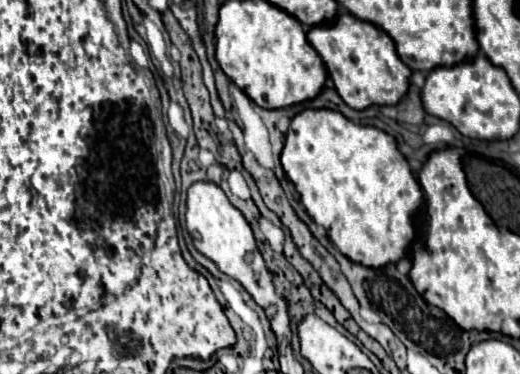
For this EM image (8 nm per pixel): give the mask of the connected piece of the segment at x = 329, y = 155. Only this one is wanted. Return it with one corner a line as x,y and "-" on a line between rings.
304,110
294,116
286,134
282,168
300,192
302,204
312,220
330,232
330,240
334,240
334,246
344,256
368,268
384,268
410,256
410,246
416,238
414,216
424,208
424,192
404,154
398,150
394,136
374,126
354,124
340,112

